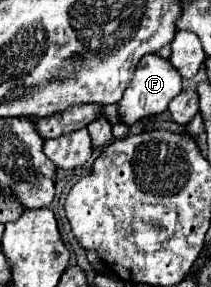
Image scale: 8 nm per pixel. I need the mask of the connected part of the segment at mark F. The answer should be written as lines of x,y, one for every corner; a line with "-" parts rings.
146,55
140,65
136,67
134,79
130,83
130,87
126,89
120,105
120,115
122,121
126,121
128,125
132,125
134,121
140,121
142,117
154,117
160,115
168,109
168,103
172,97
176,97
182,91
182,79
180,75
170,67
170,63
166,59
160,59
154,55

